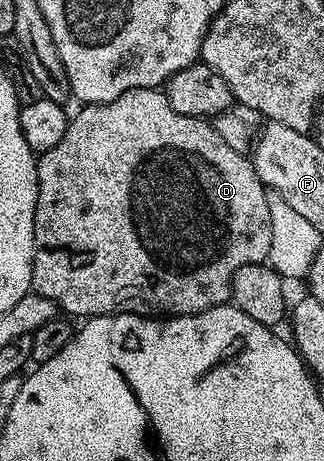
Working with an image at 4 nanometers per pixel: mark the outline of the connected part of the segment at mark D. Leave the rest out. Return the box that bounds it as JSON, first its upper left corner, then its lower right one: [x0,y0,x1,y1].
[32,87,272,317]

